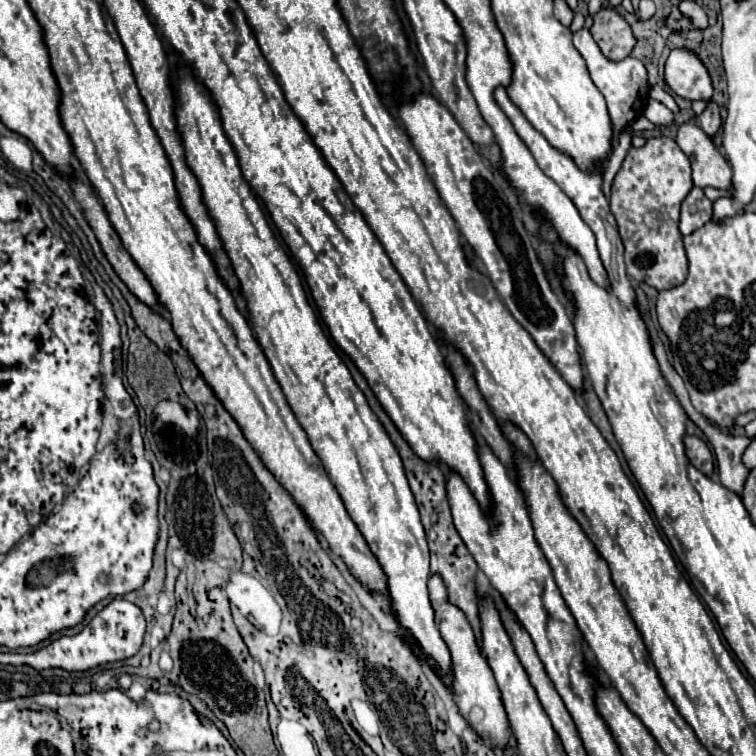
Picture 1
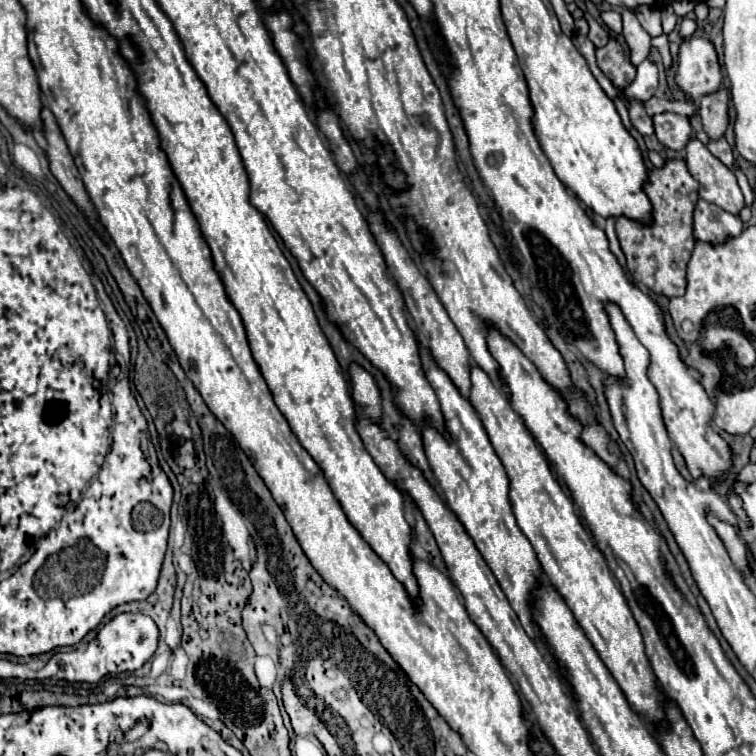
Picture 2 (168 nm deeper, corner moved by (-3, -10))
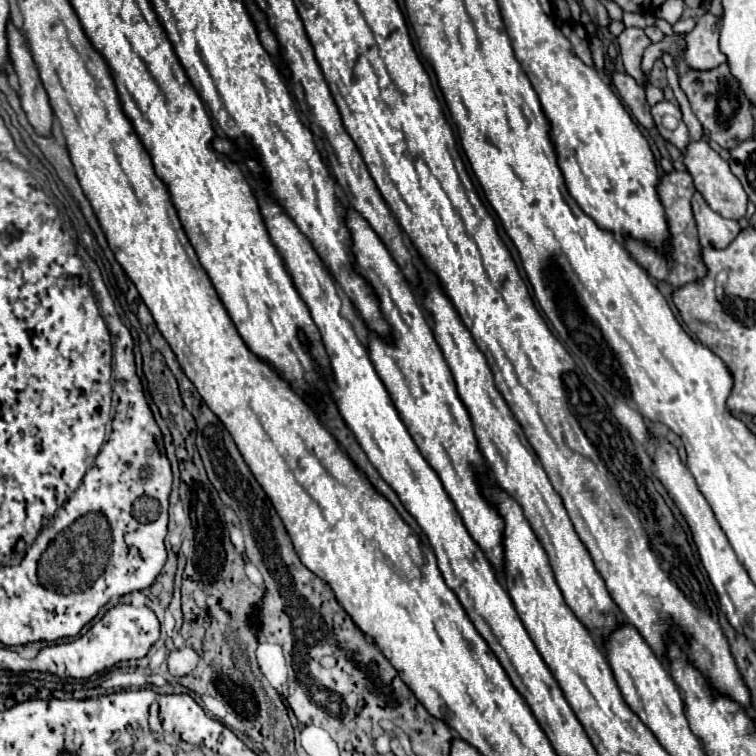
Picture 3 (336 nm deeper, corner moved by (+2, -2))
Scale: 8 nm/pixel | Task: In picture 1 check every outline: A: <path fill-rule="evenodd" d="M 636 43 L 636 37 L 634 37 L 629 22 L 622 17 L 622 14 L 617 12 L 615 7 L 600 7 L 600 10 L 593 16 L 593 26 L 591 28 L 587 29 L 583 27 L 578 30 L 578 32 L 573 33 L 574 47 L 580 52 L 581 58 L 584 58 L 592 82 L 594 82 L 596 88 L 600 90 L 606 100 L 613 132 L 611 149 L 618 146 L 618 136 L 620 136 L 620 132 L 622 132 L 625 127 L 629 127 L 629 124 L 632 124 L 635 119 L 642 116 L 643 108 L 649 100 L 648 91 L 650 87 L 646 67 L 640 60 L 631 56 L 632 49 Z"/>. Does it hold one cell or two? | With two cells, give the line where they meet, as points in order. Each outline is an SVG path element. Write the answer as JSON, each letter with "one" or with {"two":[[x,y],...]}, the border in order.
{"A":{"two":[[589,29],[588,31],[595,43],[607,57],[617,60],[627,55],[630,56]]}}

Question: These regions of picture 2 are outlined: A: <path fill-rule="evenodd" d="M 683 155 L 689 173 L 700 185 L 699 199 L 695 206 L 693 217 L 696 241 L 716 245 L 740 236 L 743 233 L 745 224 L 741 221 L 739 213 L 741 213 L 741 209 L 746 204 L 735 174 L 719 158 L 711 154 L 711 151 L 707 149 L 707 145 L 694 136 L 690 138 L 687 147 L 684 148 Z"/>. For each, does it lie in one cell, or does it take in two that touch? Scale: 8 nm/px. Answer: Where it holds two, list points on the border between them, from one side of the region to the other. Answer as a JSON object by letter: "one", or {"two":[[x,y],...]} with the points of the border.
{"A":{"two":[[699,199],[710,201],[724,211],[738,215]]}}

